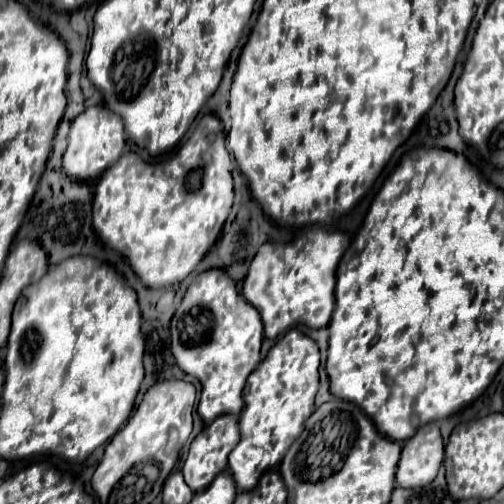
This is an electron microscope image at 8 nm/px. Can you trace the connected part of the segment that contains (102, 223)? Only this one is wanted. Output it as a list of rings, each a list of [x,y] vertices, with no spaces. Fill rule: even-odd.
[[[203,115],[193,135],[169,161],[151,165],[145,163],[137,153],[125,153],[101,175],[93,195],[93,227],[107,247],[127,257],[131,269],[145,287],[159,289],[183,281],[195,269],[195,265],[217,241],[231,205],[233,179],[231,155],[225,147],[225,131],[215,115]]]

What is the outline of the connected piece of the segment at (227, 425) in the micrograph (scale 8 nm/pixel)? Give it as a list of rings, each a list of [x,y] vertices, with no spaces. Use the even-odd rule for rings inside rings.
[[[221,415],[217,417],[211,425],[207,425],[191,443],[191,449],[189,449],[189,455],[185,459],[185,465],[183,465],[183,477],[185,477],[185,483],[195,491],[203,491],[207,489],[207,485],[211,485],[211,481],[227,467],[227,457],[229,453],[235,449],[235,445],[239,443],[239,425],[237,425],[239,417],[237,415]]]

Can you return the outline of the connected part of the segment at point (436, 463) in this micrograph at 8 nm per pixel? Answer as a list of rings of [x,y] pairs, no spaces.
[[[437,423],[423,425],[401,451],[397,465],[397,485],[403,489],[419,489],[429,485],[443,463],[443,439]]]

